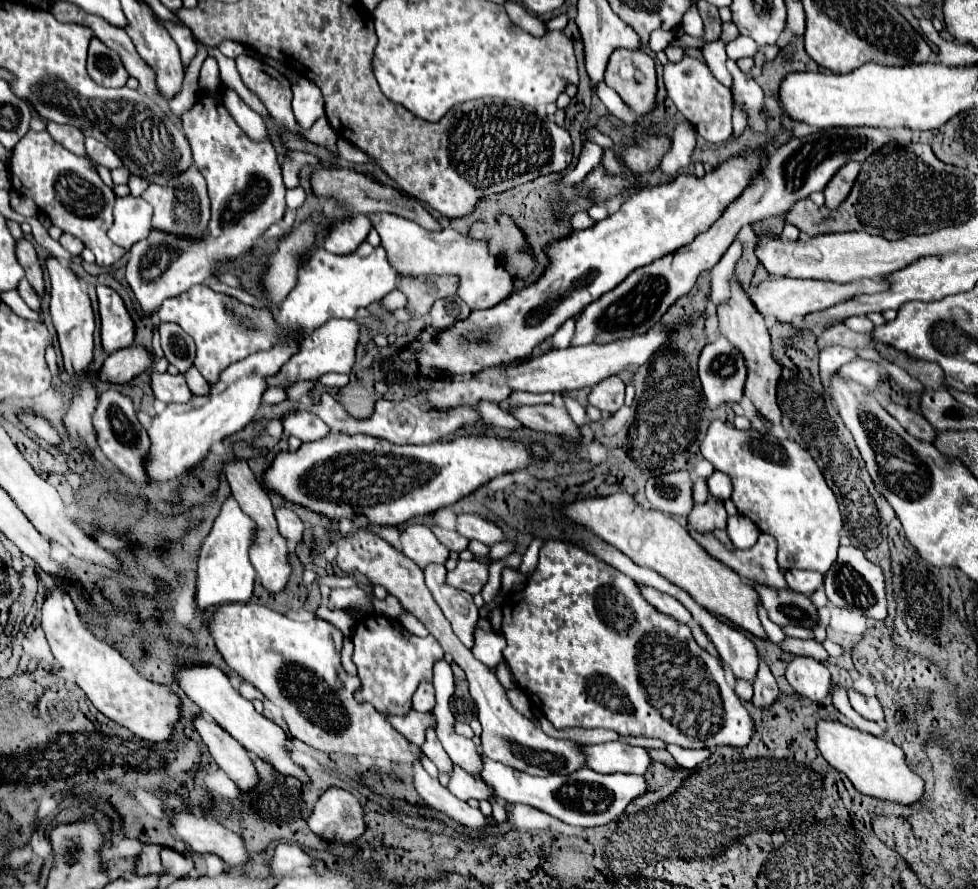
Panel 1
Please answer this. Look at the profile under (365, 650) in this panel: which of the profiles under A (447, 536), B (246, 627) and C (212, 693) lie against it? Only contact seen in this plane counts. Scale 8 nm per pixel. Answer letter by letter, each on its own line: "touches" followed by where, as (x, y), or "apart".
A: apart
B: touches (365, 702)
C: apart

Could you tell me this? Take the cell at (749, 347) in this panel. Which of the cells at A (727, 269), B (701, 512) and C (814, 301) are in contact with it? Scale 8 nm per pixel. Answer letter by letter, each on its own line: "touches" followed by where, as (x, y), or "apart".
A: touches (729, 298)
B: apart
C: touches (753, 304)

